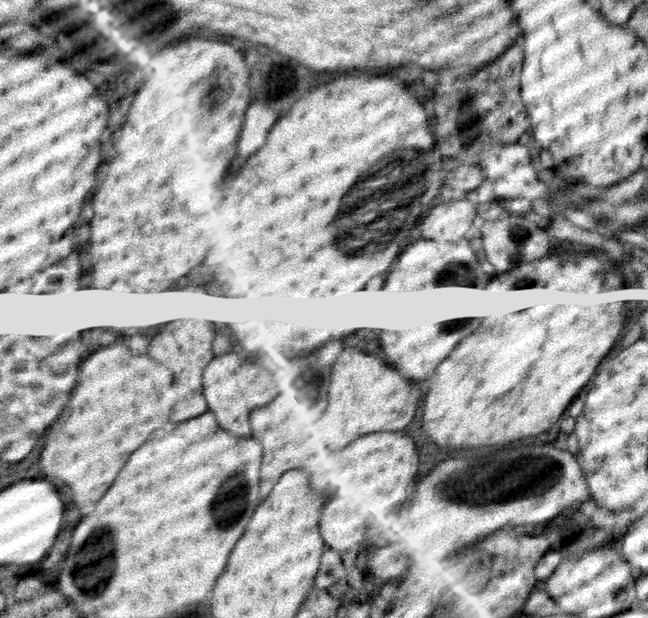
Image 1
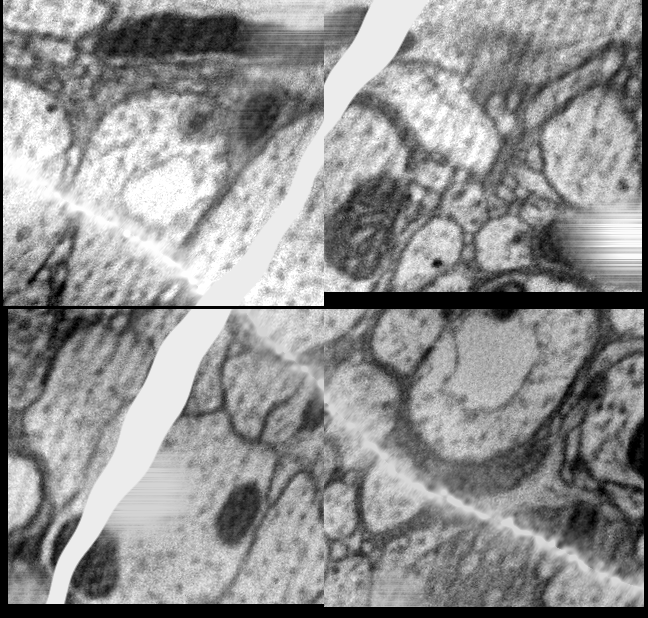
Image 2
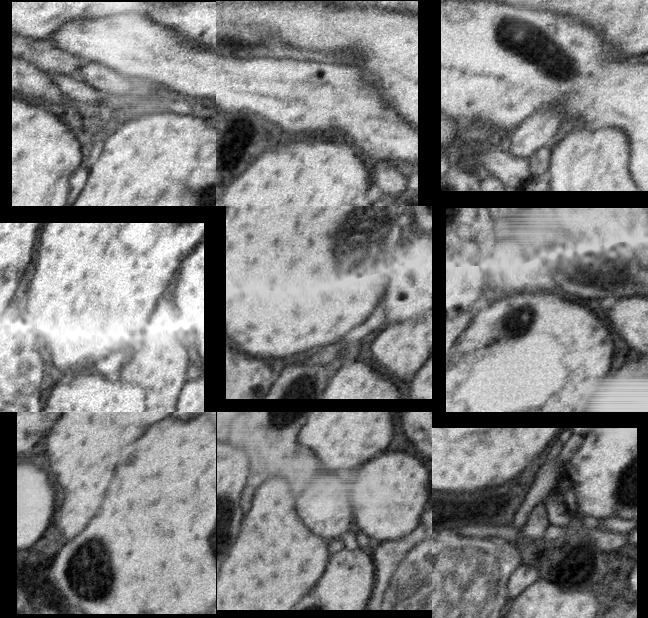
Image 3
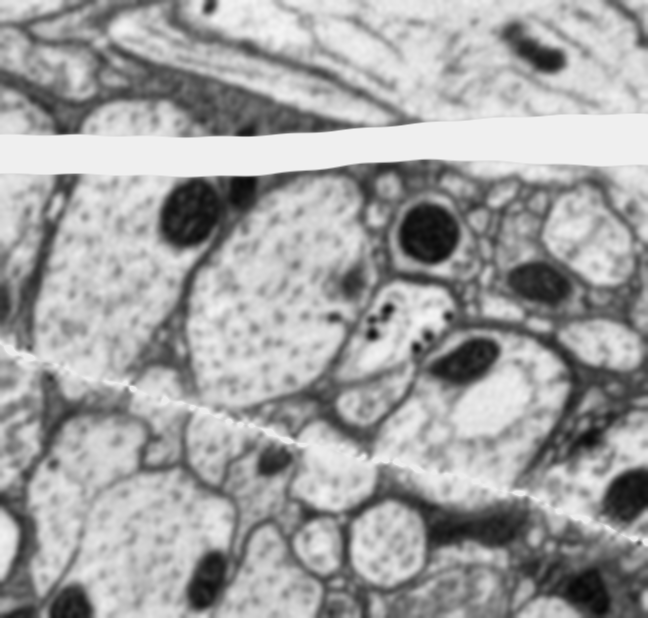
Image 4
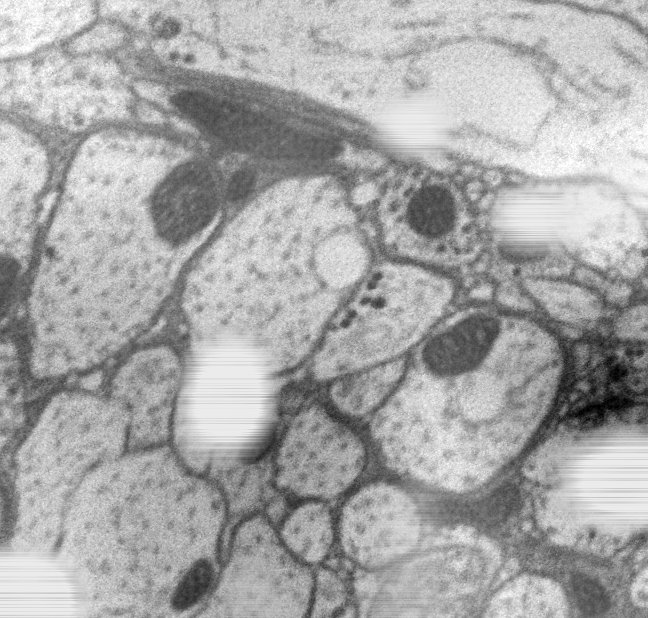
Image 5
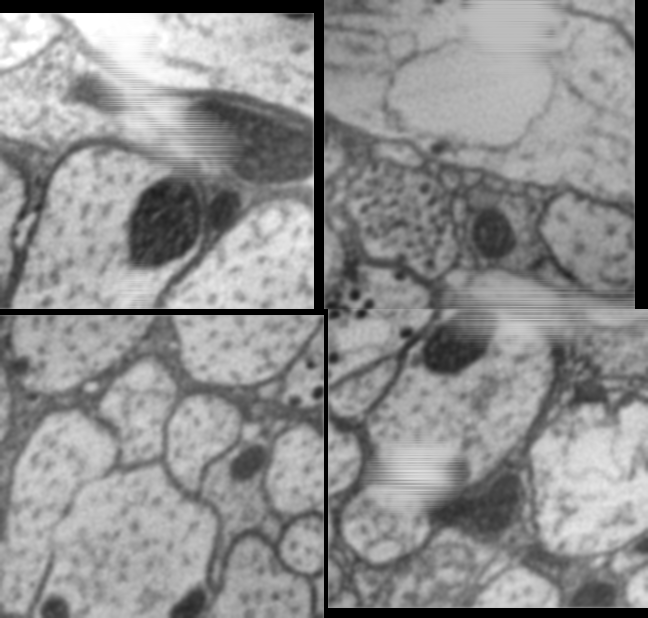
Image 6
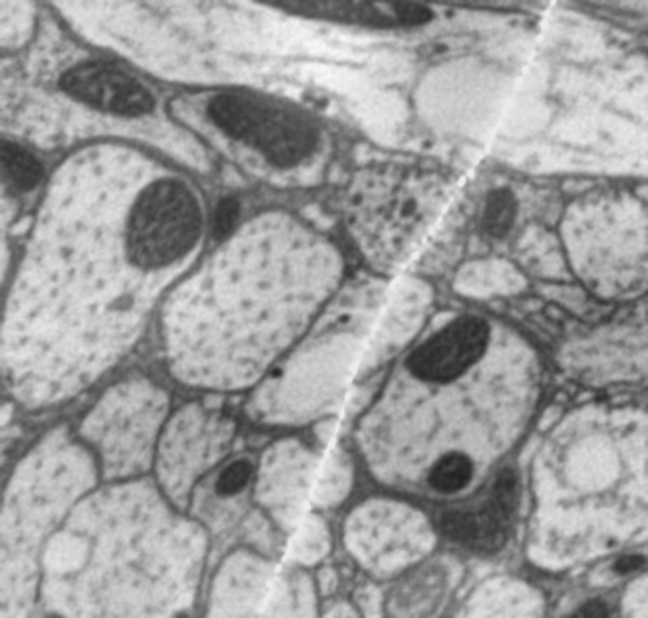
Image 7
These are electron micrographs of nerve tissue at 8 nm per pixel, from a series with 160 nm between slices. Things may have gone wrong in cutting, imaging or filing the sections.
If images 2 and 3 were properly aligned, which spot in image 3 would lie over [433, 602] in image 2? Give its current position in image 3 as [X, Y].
[431, 593]

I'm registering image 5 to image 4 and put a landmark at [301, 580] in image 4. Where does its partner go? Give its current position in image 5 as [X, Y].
[294, 560]

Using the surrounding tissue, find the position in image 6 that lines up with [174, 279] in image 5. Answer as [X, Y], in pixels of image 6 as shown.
[164, 291]

